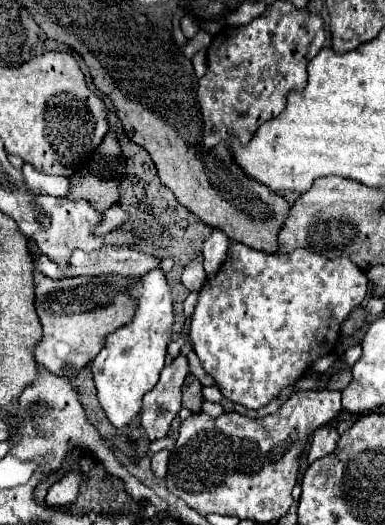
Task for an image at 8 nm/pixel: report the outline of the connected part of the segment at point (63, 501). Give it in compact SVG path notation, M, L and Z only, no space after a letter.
M77 469L71 471L71 473L67 473L59 483L55 483L49 489L49 493L47 493L47 505L51 505L51 507L65 507L65 505L73 503L77 499L79 483L81 483L81 473Z

